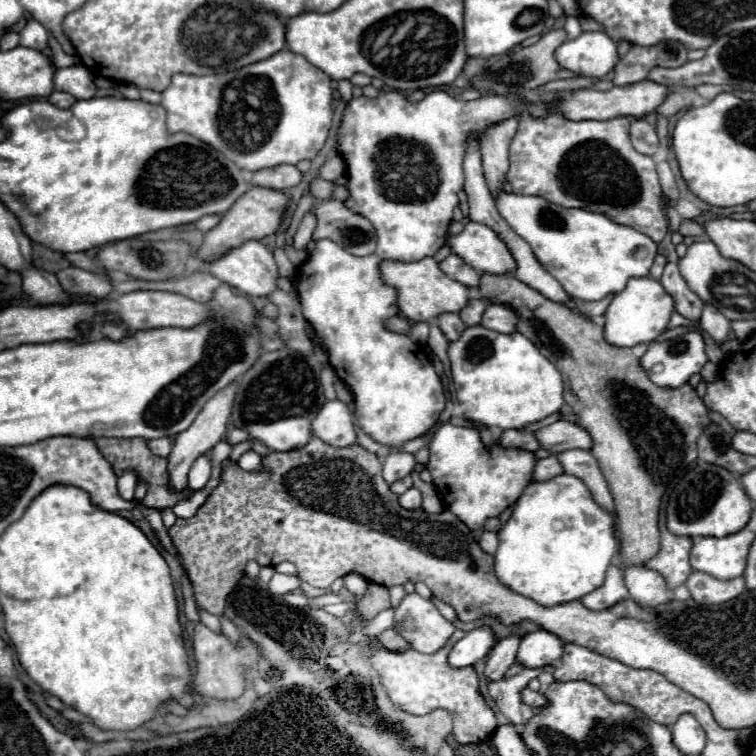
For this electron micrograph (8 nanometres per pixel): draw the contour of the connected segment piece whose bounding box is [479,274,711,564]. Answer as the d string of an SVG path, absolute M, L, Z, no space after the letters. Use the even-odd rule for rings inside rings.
M483 274L479 290L485 300L511 306L519 318L517 332L527 336L539 348L539 352L545 358L549 358L555 364L555 368L559 368L559 372L563 374L565 402L573 408L577 424L581 428L587 428L587 432L591 432L593 438L591 454L597 458L599 468L615 498L617 526L621 534L621 552L619 552L621 564L645 564L659 550L657 516L659 516L659 502L667 486L667 476L675 468L685 468L697 458L695 442L703 432L703 428L711 424L703 400L697 396L691 384L683 384L681 388L655 386L649 380L643 366L639 364L639 358L645 354L647 344L637 344L633 348L619 348L607 344L601 326L589 322L583 314L563 304L547 300L537 290L515 280L515 276L511 274L503 276Z

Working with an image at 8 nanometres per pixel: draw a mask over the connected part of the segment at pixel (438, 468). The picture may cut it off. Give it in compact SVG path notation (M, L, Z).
M445 422L429 442L427 470L445 506L467 524L467 528L483 530L487 518L499 516L507 506L517 502L523 488L531 482L535 462L535 456L525 450L503 450L495 446L487 452L475 428L461 428Z

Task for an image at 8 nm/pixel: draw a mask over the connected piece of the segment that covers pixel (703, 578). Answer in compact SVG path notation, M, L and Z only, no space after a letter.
M691 572L685 586L689 588L693 600L699 604L723 604L727 600L733 600L745 590L745 580L743 578L719 580L705 572Z

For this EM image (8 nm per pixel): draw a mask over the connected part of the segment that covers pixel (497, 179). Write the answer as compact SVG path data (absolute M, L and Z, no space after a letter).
M507 118L501 124L487 128L481 138L483 152L483 174L487 176L487 186L493 198L503 190L505 174L509 170L509 144L517 130L517 118Z

